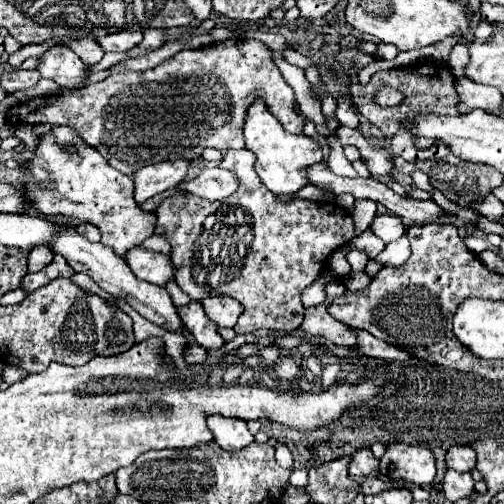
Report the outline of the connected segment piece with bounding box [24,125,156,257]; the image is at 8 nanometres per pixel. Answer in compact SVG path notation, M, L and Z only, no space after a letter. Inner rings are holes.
M54 127L50 135L40 137L36 157L26 167L24 195L32 201L32 207L46 215L66 215L84 223L92 223L102 233L102 243L124 257L128 249L144 243L154 233L156 215L142 211L134 201L134 183L130 177L112 169L96 149L88 147L70 127ZM72 143L80 153L64 151L62 145Z

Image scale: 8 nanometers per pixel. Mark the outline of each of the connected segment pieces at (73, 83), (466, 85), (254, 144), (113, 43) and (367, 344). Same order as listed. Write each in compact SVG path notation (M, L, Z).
M58 45L48 49L40 57L38 71L42 73L42 77L56 81L60 87L78 89L86 85L86 79L90 75L90 65L82 63L82 59L72 49Z
M466 77L456 79L456 93L458 93L458 113L468 113L472 109L496 111L502 105L502 95L494 87L472 83Z
M256 101L248 109L248 121L244 125L244 137L246 137L246 149L256 155L256 171L262 179L262 183L276 195L286 193L298 193L302 187L310 185L306 169L322 163L322 147L316 139L310 139L306 135L290 135L282 129L278 119L266 109L262 101Z
M120 31L120 33L112 33L112 35L98 39L100 47L106 53L108 51L128 51L136 47L140 41L142 41L142 31Z
M352 329L352 331L358 337L356 339L356 347L367 357L381 358L398 363L409 361L412 358L404 349L398 349L398 347L394 347L390 343L384 343L384 341L372 337L368 331L356 331L356 329Z

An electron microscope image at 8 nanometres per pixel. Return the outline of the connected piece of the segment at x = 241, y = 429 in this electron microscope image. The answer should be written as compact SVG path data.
M208 417L208 427L214 433L214 441L226 451L244 449L254 441L254 435L248 431L246 423L240 419L228 417Z

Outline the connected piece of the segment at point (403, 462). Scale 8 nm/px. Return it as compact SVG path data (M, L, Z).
M396 443L388 445L384 457L380 459L380 473L416 485L430 485L436 477L436 461L424 447Z

